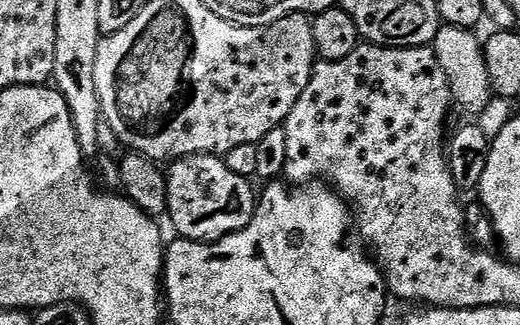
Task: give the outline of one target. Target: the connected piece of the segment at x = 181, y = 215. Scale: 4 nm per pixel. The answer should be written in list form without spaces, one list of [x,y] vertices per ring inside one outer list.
[[[220,155],[180,156],[178,160],[172,161],[168,168],[164,173],[167,220],[173,223],[178,237],[202,242],[221,240],[224,236],[241,230],[253,217],[255,188],[253,192],[252,186],[249,185],[250,181],[246,177],[235,174],[235,170],[227,167]]]

